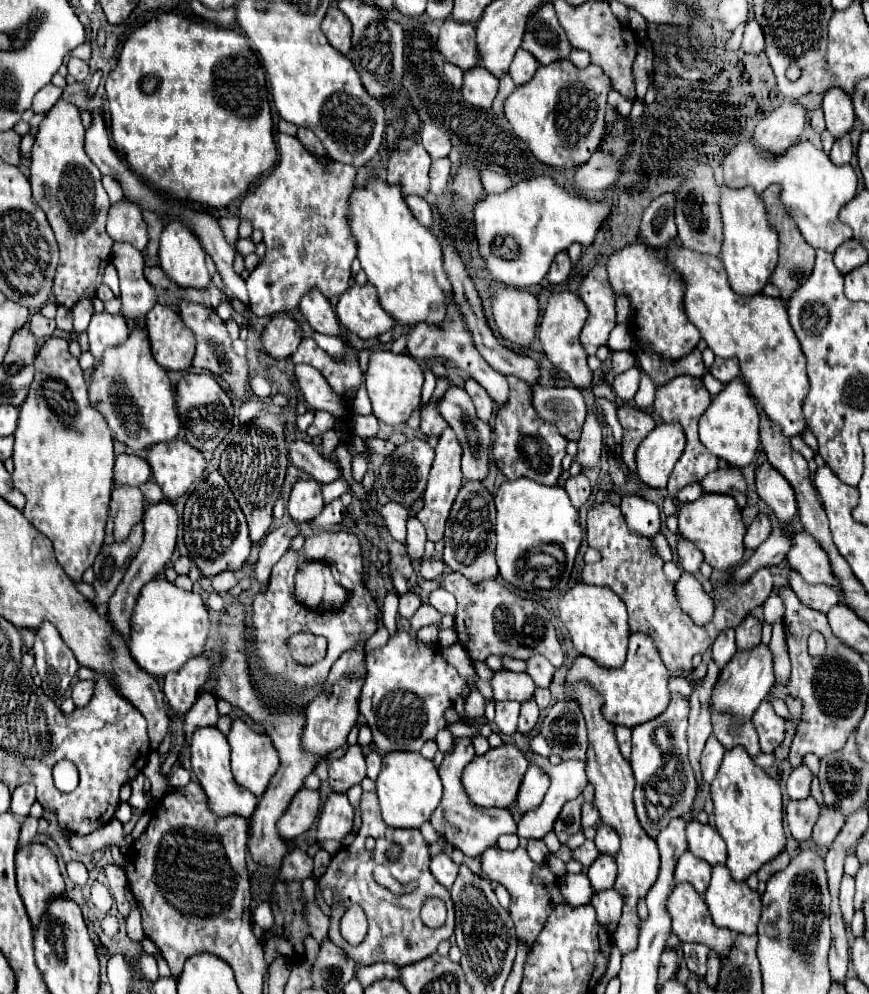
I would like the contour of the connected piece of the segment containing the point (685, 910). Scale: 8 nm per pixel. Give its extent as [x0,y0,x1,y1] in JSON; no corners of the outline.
[666,884,732,962]

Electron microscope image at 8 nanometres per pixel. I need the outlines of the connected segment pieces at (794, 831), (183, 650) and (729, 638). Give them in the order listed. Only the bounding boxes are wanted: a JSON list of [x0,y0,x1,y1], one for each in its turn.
[[786,796,820,842],[130,576,210,676],[712,628,738,668]]

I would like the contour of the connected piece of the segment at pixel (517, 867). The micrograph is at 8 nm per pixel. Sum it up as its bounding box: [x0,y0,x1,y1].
[482,846,566,948]

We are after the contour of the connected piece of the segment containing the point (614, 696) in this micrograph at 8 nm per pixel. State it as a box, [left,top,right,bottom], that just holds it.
[566,632,672,728]

